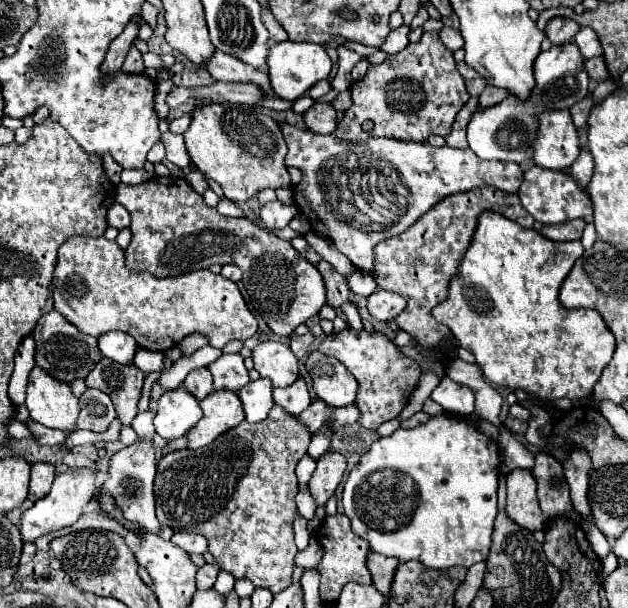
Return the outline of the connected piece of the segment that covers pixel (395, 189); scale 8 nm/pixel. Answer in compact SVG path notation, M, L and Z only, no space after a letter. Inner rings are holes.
M283 124L281 126L285 142L287 142L287 156L285 164L297 166L303 172L303 180L295 186L295 204L299 206L301 214L305 214L313 226L313 230L321 236L331 238L331 242L337 246L339 252L343 252L359 270L373 272L375 258L373 258L373 246L385 238L397 236L405 232L413 222L417 222L427 210L431 210L437 202L441 202L447 196L467 192L475 186L495 186L503 192L517 192L523 182L523 170L515 166L513 162L487 162L481 160L477 154L471 154L471 150L459 150L459 148L433 148L427 142L403 142L403 140L391 140L391 138L369 138L363 144L351 144L343 142L339 138L331 136L319 136L311 130L299 130L295 126Z

